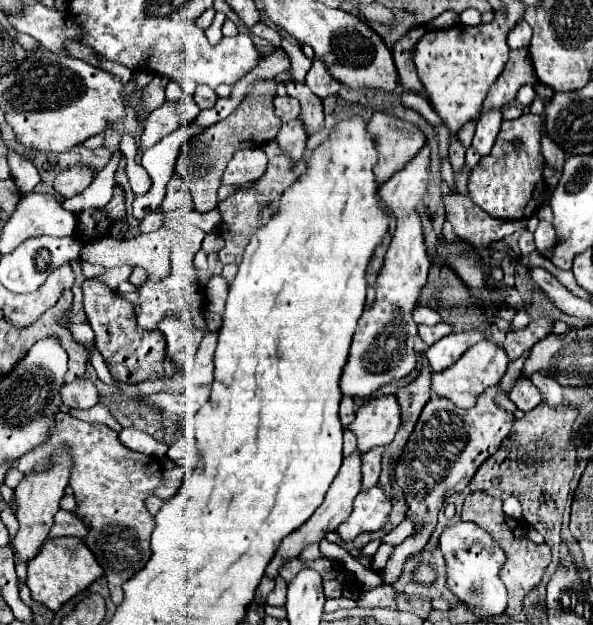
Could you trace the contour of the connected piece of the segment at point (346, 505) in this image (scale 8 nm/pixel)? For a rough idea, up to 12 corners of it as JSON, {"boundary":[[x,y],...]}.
{"boundary":[[360,454],[342,462],[324,502],[280,544],[266,576],[320,542],[352,514]]}

